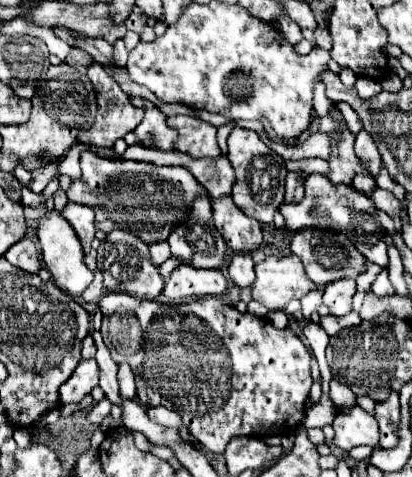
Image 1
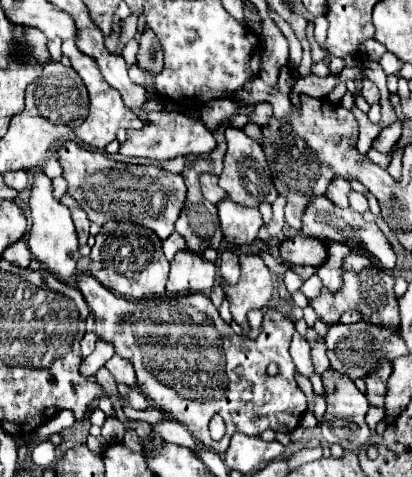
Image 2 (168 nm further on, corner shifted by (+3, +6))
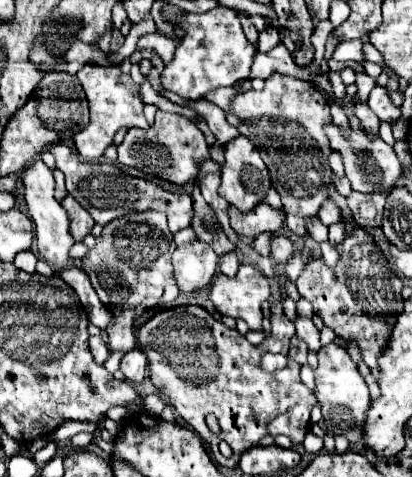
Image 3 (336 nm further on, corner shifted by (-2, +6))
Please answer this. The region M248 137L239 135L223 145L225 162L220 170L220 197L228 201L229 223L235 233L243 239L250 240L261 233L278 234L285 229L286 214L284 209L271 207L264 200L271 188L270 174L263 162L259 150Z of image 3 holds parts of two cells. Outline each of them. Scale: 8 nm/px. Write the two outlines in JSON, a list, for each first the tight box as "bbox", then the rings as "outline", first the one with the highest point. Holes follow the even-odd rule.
[{"bbox":[218,135,272,212],"outline":[[[239,135],[223,145],[225,162],[220,170],[221,182],[218,193],[220,197],[229,202],[230,206],[241,212],[249,212],[256,208],[256,205],[264,202],[267,191],[272,187],[269,171],[256,146],[243,135]]]},{"bbox":[229,201,286,240],"outline":[[[265,201],[249,212],[241,212],[229,206],[229,223],[235,233],[246,240],[257,237],[261,233],[278,234],[285,229],[286,214],[283,210],[271,207]]]}]

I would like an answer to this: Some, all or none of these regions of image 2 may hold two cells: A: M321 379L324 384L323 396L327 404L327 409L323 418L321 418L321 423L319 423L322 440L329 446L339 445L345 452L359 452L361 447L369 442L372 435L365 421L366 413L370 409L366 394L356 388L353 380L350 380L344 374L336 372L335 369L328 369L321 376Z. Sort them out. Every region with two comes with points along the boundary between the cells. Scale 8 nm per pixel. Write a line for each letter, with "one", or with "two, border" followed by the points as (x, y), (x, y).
A: one

